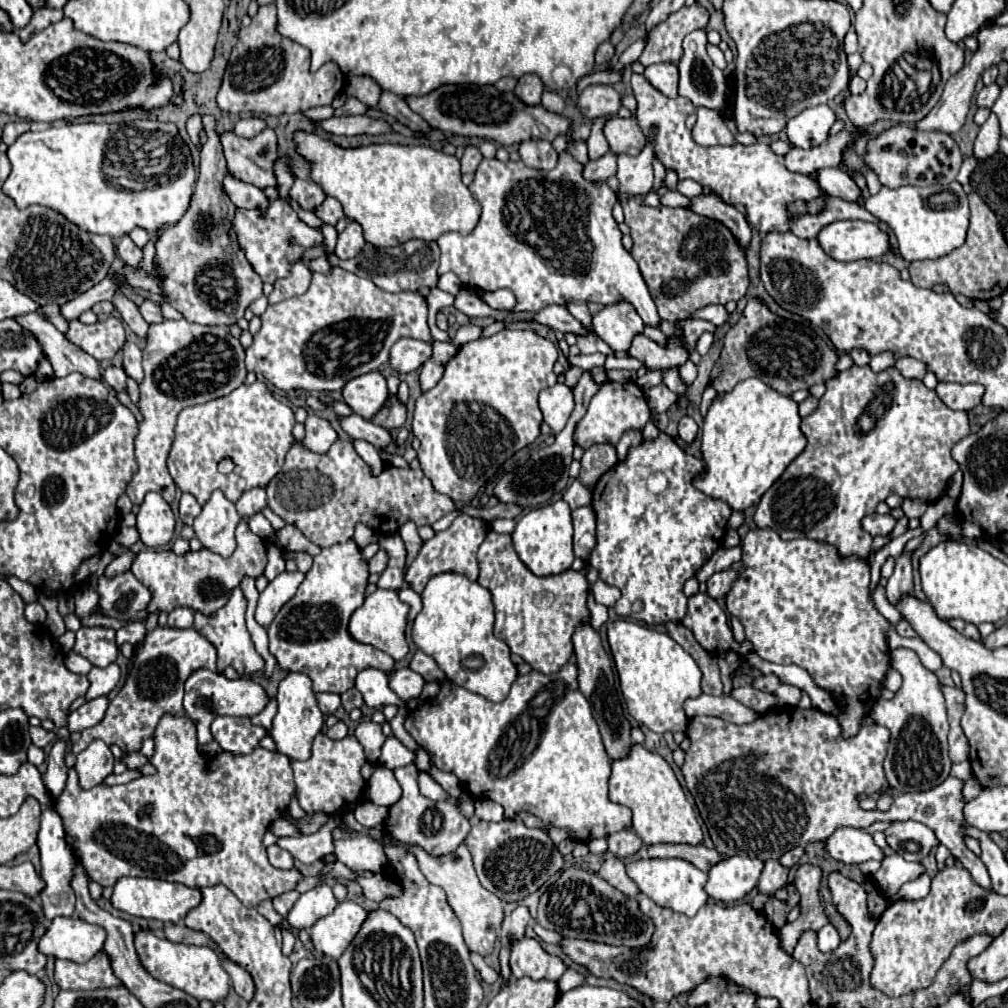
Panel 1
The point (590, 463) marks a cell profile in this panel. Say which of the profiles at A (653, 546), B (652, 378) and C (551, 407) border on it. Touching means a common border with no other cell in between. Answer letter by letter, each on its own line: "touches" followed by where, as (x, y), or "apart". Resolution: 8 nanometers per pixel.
A: touches (605, 472)
B: apart
C: apart

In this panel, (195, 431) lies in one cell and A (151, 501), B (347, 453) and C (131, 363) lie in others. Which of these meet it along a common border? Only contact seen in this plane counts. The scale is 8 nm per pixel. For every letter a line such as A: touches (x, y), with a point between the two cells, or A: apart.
A: apart
B: touches (282, 465)
C: apart

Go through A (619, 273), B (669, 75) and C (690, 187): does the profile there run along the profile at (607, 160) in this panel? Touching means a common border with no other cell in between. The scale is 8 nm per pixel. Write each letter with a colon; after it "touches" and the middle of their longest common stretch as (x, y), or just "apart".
A: touches (588, 179)
B: apart
C: apart

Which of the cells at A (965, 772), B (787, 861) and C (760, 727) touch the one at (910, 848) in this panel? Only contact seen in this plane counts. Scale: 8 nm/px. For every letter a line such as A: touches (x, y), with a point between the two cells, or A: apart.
A: apart
B: apart
C: touches (920, 822)

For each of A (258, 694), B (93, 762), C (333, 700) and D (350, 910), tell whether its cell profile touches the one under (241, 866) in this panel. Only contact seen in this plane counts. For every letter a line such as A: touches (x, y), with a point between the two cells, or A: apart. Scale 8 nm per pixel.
A: touches (195, 726)
B: touches (79, 782)
C: apart
D: apart

